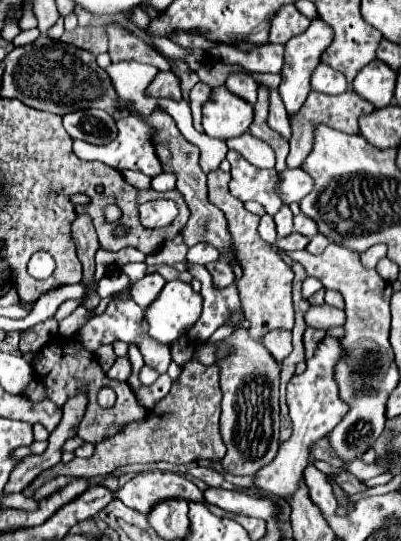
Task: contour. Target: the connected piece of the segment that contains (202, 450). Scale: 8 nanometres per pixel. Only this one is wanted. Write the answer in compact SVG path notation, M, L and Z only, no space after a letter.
M196 359L188 361L182 369L180 381L174 383L170 393L148 411L148 417L138 423L130 423L124 427L122 433L102 441L96 445L92 459L76 457L68 465L54 465L42 477L36 477L32 485L28 485L22 495L32 497L34 491L48 479L54 479L62 473L70 473L72 477L92 477L92 475L106 475L112 473L116 467L130 465L130 463L194 463L200 459L222 459L226 453L226 445L220 437L218 419L220 419L220 383L218 383L218 365L204 367Z

